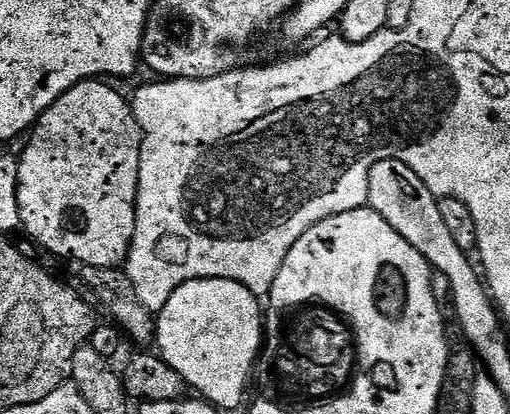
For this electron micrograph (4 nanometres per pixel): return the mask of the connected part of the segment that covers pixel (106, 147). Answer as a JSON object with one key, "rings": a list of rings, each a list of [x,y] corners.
{"rings":[[[101,79],[85,80],[72,90],[68,90],[56,103],[38,119],[29,133],[30,141],[26,149],[20,153],[18,178],[18,204],[21,227],[42,248],[47,248],[54,256],[63,256],[66,262],[75,260],[84,262],[88,266],[101,268],[118,268],[125,265],[126,255],[130,253],[132,234],[136,226],[136,198],[138,197],[138,175],[140,174],[140,150],[142,149],[142,131],[134,117],[131,101],[126,100],[113,88],[113,83],[103,82]]]}

